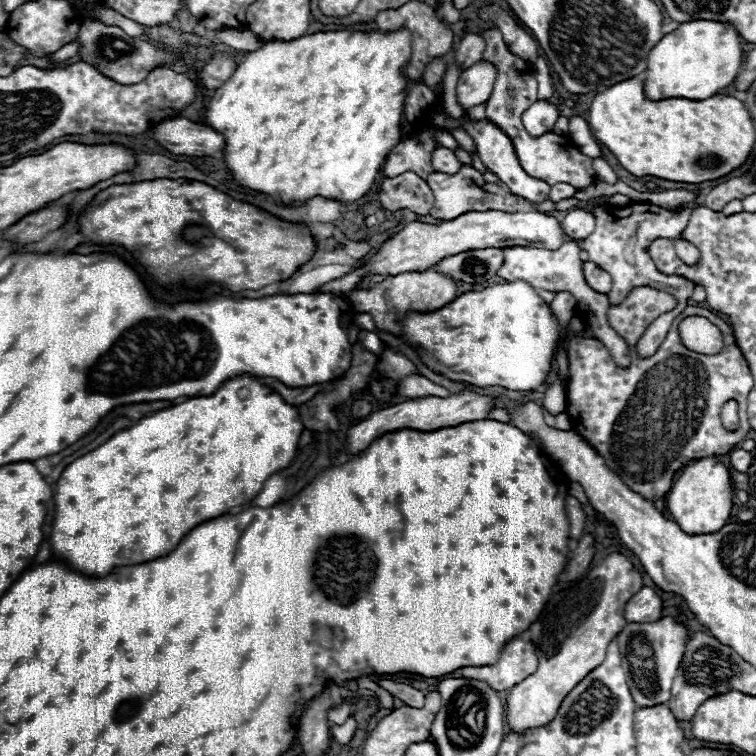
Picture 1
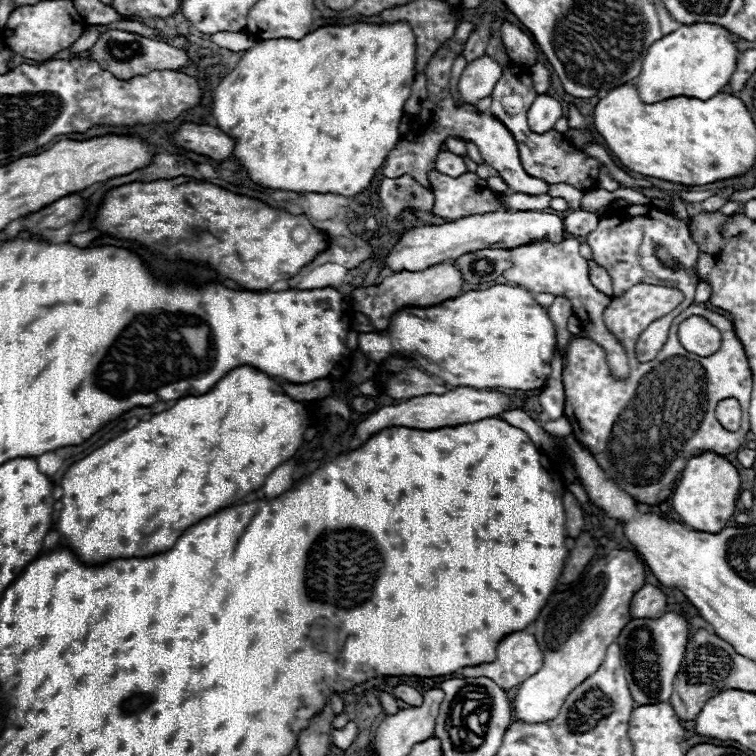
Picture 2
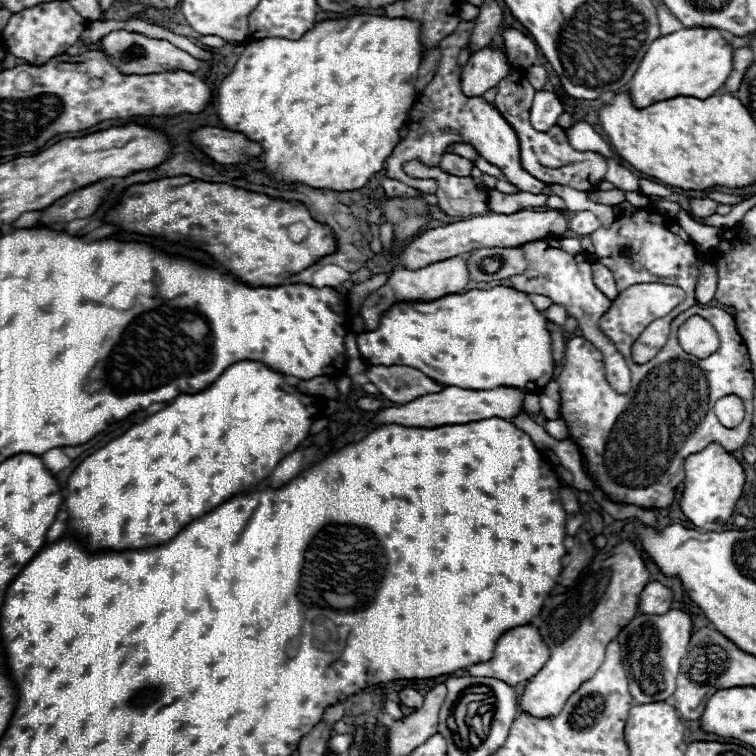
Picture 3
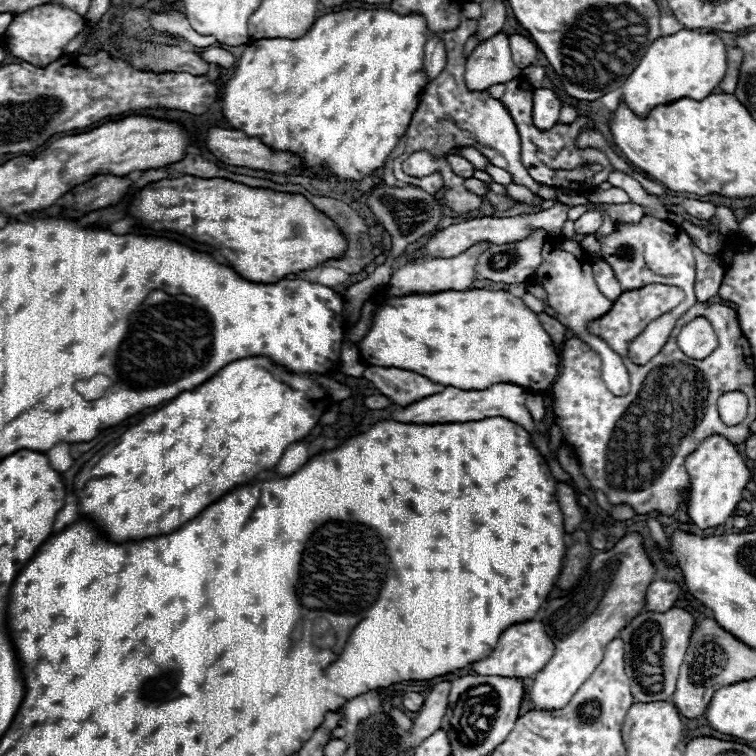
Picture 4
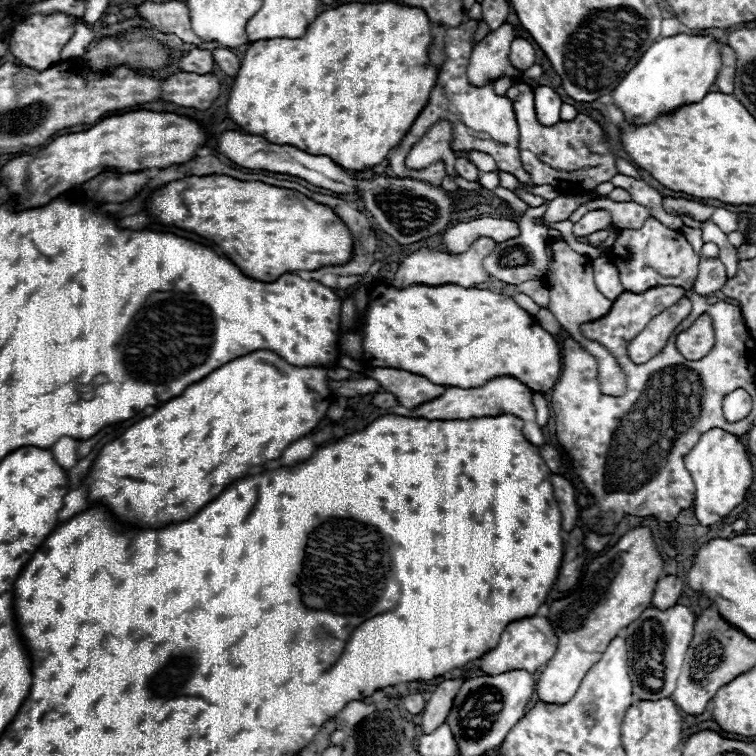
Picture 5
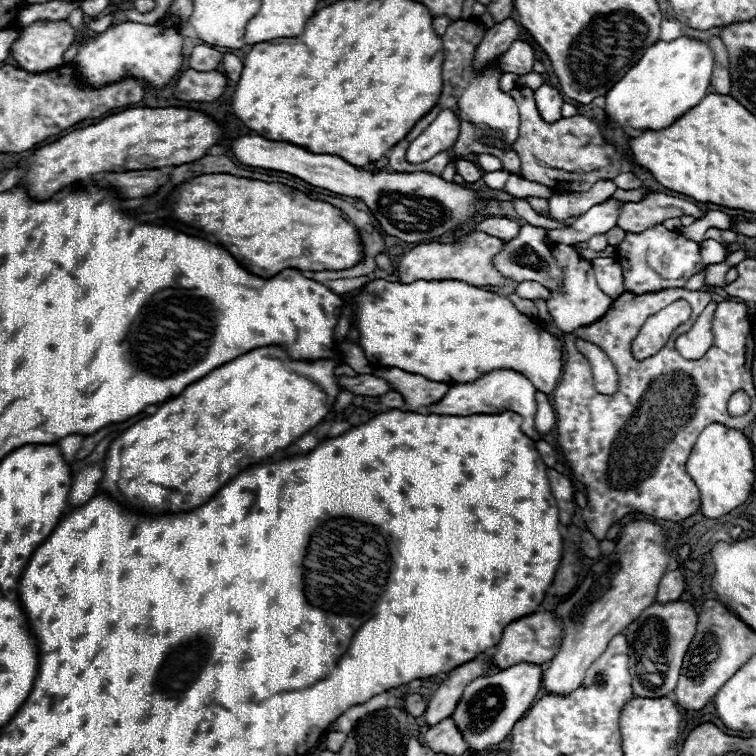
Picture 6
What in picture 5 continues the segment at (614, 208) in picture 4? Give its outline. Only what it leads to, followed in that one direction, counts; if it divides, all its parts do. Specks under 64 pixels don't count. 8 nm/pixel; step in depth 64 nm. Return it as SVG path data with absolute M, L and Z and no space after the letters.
M602 198L602 200L592 200L592 202L582 204L572 213L569 220L575 223L584 214L596 210L596 208L610 212L612 224L618 228L640 228L644 224L644 220L650 218L648 210L636 202L612 202L608 198Z

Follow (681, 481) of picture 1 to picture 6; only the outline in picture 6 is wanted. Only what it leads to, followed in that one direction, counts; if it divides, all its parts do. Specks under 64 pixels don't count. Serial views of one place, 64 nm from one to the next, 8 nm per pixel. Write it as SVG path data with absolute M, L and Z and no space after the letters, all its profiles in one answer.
M710 424L698 436L688 456L686 470L692 476L696 488L700 490L700 514L704 518L716 520L740 506L750 494L754 482L752 444L740 430L730 430L722 424Z

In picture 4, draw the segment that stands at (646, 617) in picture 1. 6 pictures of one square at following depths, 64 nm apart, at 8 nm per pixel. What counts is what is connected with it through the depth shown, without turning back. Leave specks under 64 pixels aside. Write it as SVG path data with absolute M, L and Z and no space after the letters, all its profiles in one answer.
M654 580L646 590L644 610L648 610L648 612L666 612L674 606L678 594L680 594L680 588L678 588L676 582Z

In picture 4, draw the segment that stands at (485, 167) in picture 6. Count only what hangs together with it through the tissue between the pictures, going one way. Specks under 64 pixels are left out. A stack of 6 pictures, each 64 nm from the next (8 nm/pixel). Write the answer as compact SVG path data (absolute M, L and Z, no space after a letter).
M472 146L460 148L460 154L462 154L462 158L470 160L470 164L474 164L476 170L482 170L482 168L488 164L488 160L486 160L486 158L476 150L476 148L472 148Z

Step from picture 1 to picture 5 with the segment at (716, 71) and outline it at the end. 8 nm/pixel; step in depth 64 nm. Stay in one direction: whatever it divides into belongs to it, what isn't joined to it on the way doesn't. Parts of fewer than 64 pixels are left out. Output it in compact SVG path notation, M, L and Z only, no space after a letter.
M676 34L670 38L658 38L642 56L642 60L626 74L622 84L614 90L614 102L624 112L624 118L634 124L648 124L658 114L670 112L682 104L700 102L716 84L716 78L722 68L720 42L714 36L696 36L696 34Z

